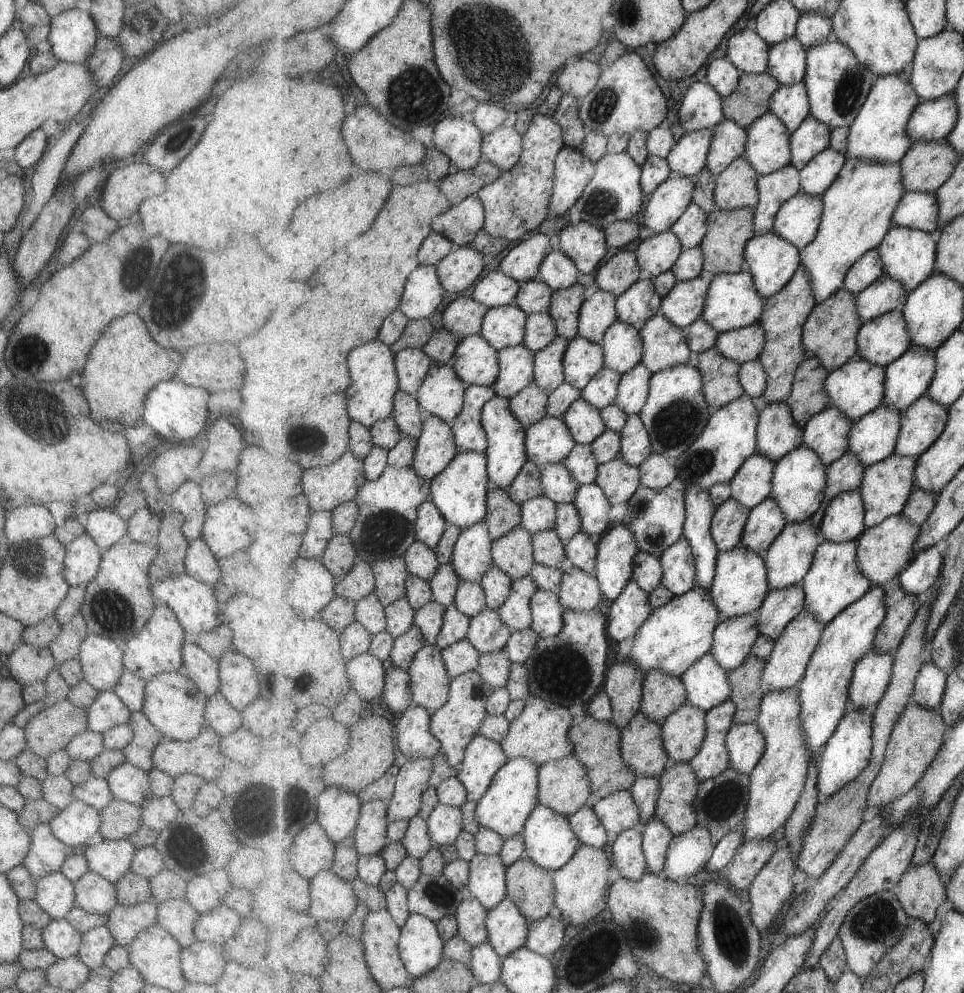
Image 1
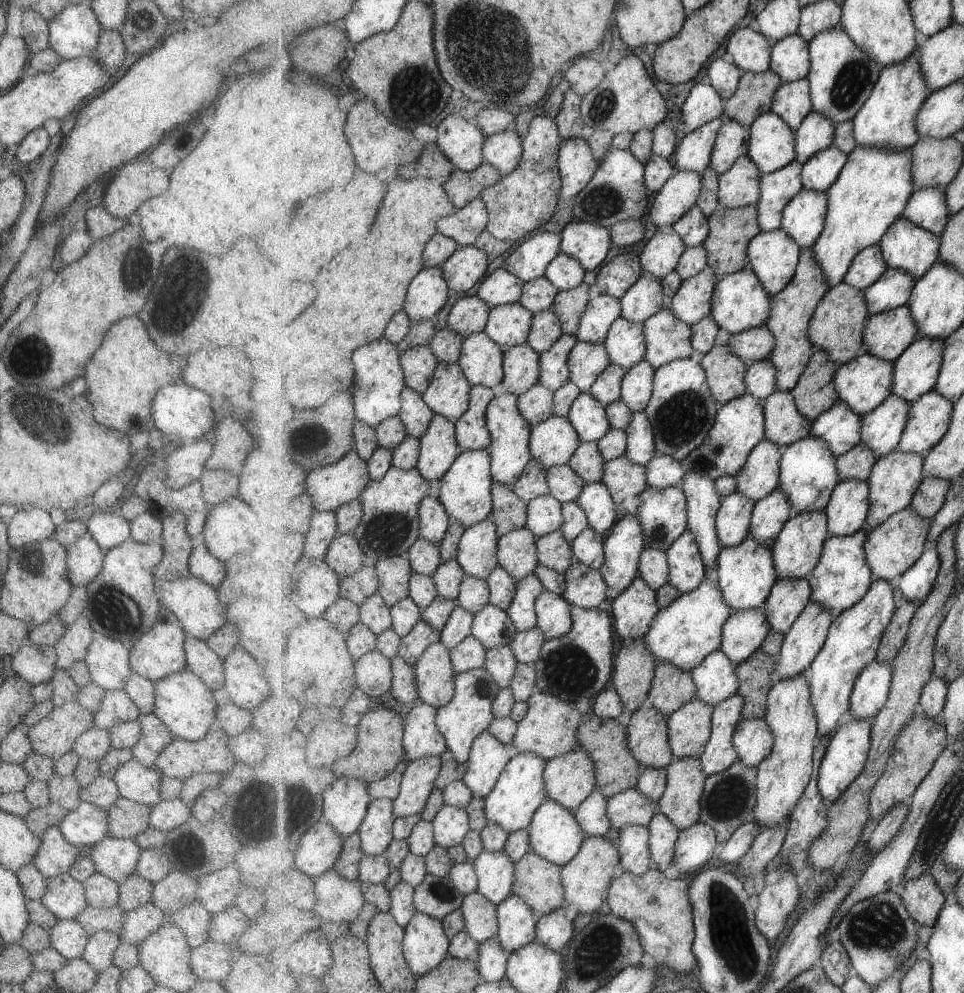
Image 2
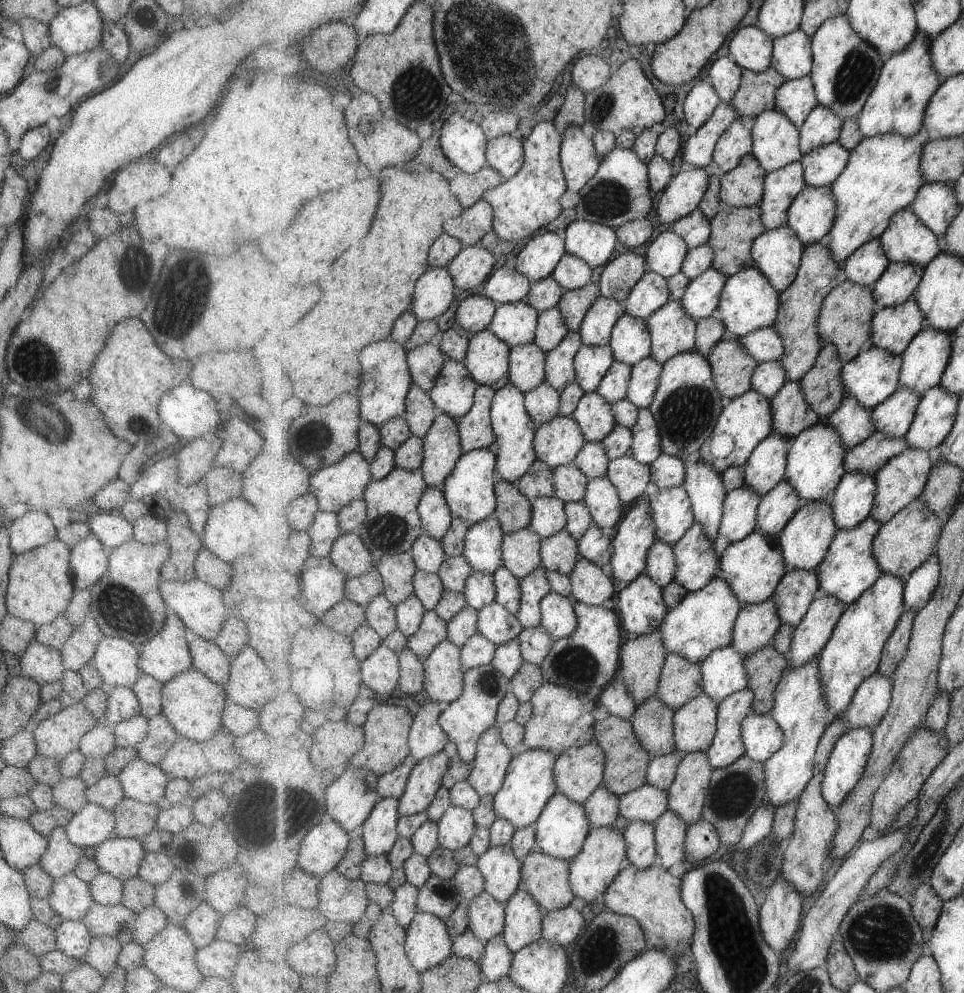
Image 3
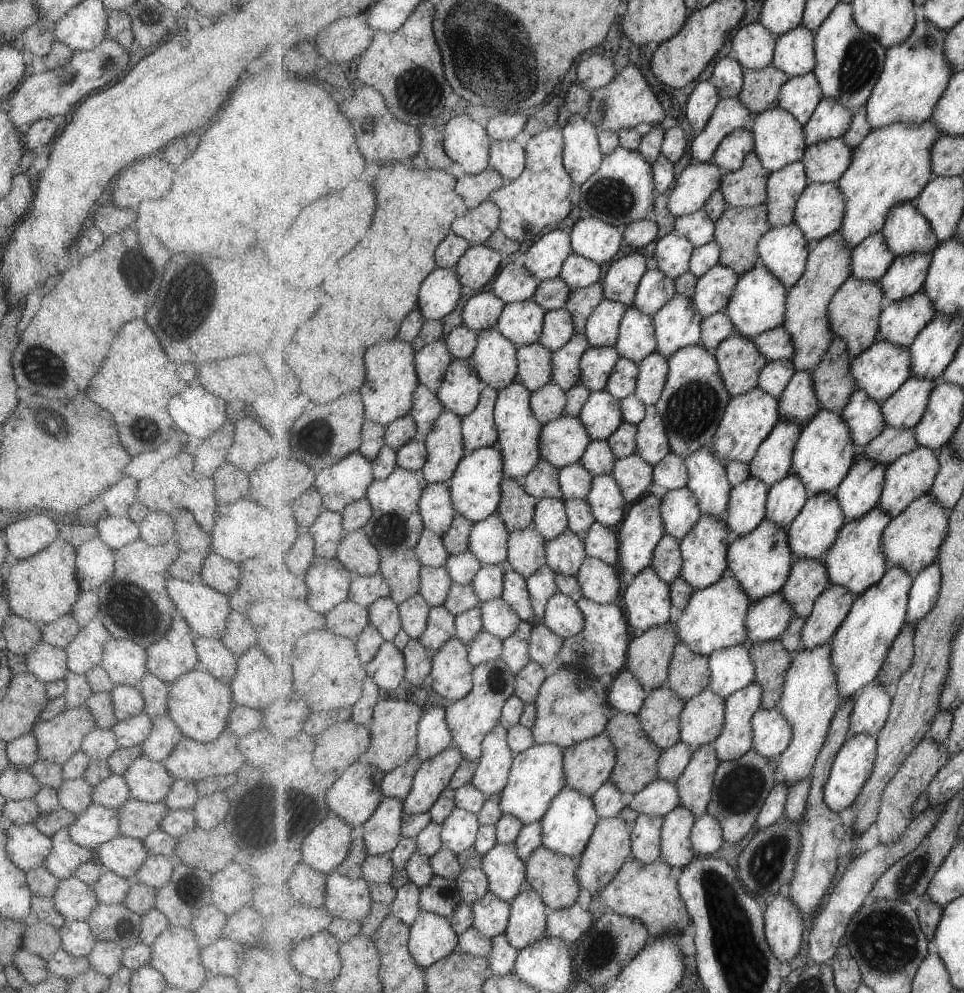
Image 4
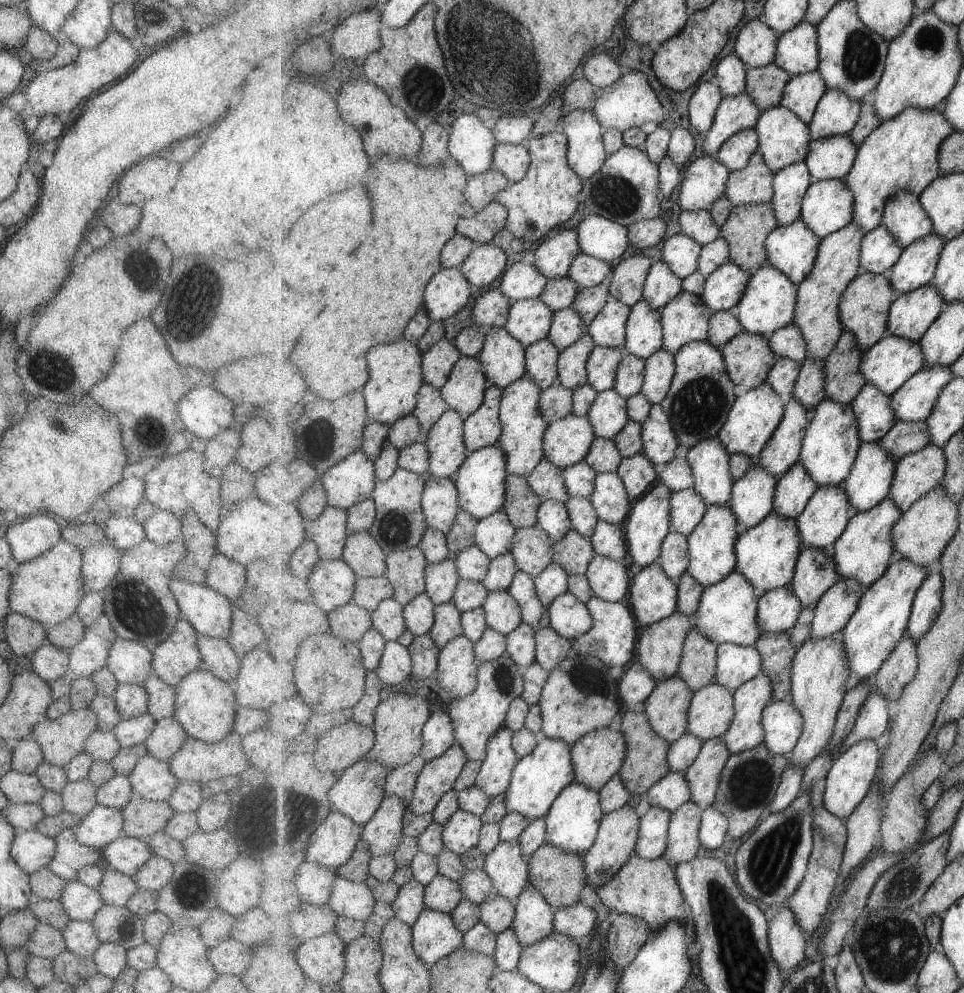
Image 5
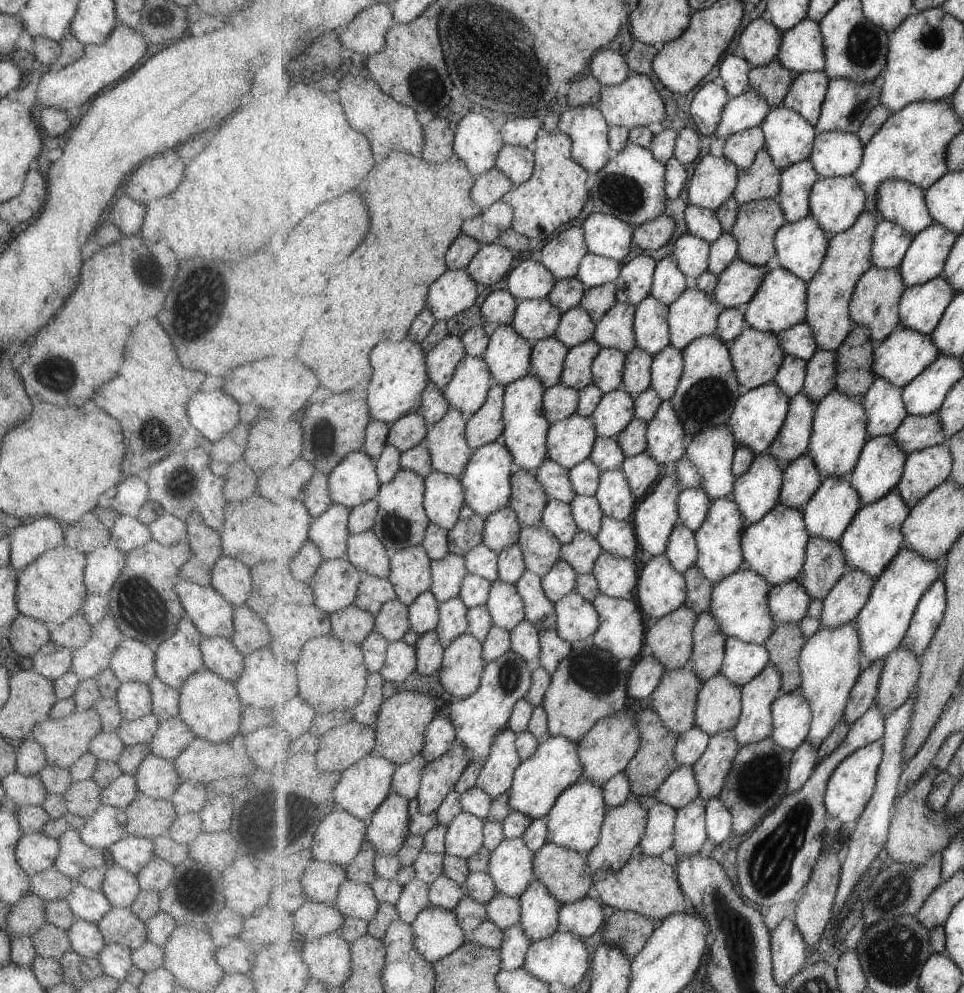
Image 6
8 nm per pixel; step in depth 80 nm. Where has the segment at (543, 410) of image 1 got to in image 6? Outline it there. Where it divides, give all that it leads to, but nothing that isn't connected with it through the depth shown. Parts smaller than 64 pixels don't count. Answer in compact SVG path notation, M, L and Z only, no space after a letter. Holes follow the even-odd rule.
M562 382L549 387L544 396L545 414L553 423L559 423L578 412L580 391Z

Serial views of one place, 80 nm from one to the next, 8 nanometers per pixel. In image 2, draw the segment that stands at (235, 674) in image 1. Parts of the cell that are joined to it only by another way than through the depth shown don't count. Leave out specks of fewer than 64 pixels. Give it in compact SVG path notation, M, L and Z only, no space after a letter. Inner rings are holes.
M238 647L222 659L222 673L224 681L221 694L227 692L227 702L235 704L237 708L251 710L267 698L269 688L261 668L255 664L255 660L251 660L247 652Z

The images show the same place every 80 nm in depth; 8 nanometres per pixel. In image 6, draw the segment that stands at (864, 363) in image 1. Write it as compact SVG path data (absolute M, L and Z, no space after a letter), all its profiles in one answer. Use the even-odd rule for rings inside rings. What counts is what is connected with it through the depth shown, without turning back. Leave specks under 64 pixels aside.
M900 326L873 350L873 372L878 378L889 380L889 384L893 384L895 388L903 389L913 383L921 372L927 370L939 358L939 350L931 335L921 334L917 330Z

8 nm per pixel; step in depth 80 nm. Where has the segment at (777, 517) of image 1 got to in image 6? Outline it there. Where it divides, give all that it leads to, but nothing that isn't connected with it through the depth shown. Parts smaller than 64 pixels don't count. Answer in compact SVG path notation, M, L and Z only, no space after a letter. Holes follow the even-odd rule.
M806 453L804 456L801 456L800 459L793 461L785 468L780 502L793 508L799 508L803 513L807 504L809 504L813 496L816 495L820 484L823 483L824 480L820 474L820 469L817 468L817 464L815 464L815 460L813 460L813 456Z

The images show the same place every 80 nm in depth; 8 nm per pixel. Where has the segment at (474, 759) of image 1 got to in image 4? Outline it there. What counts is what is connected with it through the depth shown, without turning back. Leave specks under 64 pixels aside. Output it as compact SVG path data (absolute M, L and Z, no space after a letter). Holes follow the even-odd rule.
M499 723L484 738L484 755L471 783L487 796L501 794L510 781L514 755L508 741L508 728Z

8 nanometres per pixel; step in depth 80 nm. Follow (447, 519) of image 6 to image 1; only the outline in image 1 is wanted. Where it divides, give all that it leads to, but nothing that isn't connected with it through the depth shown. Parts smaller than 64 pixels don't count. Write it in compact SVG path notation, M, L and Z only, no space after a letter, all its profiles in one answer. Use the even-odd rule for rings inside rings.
M432 498L421 504L416 522L416 537L419 541L435 550L444 538L448 525L448 520Z

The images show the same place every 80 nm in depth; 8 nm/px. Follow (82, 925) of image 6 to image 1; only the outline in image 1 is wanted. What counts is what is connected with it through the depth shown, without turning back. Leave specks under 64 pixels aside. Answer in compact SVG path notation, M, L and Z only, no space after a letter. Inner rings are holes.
M51 919L41 930L44 947L58 959L76 956L81 933L65 919Z

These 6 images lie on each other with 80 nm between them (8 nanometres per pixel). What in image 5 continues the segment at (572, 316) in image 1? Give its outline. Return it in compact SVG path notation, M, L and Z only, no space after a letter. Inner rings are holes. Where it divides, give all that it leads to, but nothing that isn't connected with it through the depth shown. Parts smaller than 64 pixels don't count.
M606 281L592 288L581 289L573 302L573 308L577 310L577 314L581 314L585 326L589 326L601 314L609 298L610 283Z

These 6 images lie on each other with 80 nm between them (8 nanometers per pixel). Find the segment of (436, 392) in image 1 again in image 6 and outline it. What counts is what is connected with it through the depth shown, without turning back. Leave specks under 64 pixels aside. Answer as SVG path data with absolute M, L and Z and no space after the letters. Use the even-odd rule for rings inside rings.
M467 355L457 367L451 382L444 386L443 392L451 406L463 412L469 420L484 407L494 385L486 360Z

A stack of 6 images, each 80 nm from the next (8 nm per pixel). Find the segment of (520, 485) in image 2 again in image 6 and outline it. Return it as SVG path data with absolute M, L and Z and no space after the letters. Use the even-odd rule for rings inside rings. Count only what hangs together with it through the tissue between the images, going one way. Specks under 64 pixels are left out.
M549 458L537 470L537 478L544 484L551 499L571 503L578 495L570 479L570 470Z

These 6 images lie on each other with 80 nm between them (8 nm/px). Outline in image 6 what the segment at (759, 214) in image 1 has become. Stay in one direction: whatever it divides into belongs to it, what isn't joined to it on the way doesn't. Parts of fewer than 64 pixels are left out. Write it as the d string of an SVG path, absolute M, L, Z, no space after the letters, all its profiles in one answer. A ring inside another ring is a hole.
M805 160L781 172L781 192L778 200L784 208L787 223L809 217L809 198L813 186L820 180L811 160Z

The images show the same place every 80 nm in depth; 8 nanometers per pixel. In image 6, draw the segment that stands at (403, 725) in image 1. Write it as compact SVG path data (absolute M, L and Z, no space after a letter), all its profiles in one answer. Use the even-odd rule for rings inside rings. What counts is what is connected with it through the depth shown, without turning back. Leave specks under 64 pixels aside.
M438 714L433 723L429 724L422 755L428 762L435 761L445 756L456 744L456 726L452 724L450 718Z

